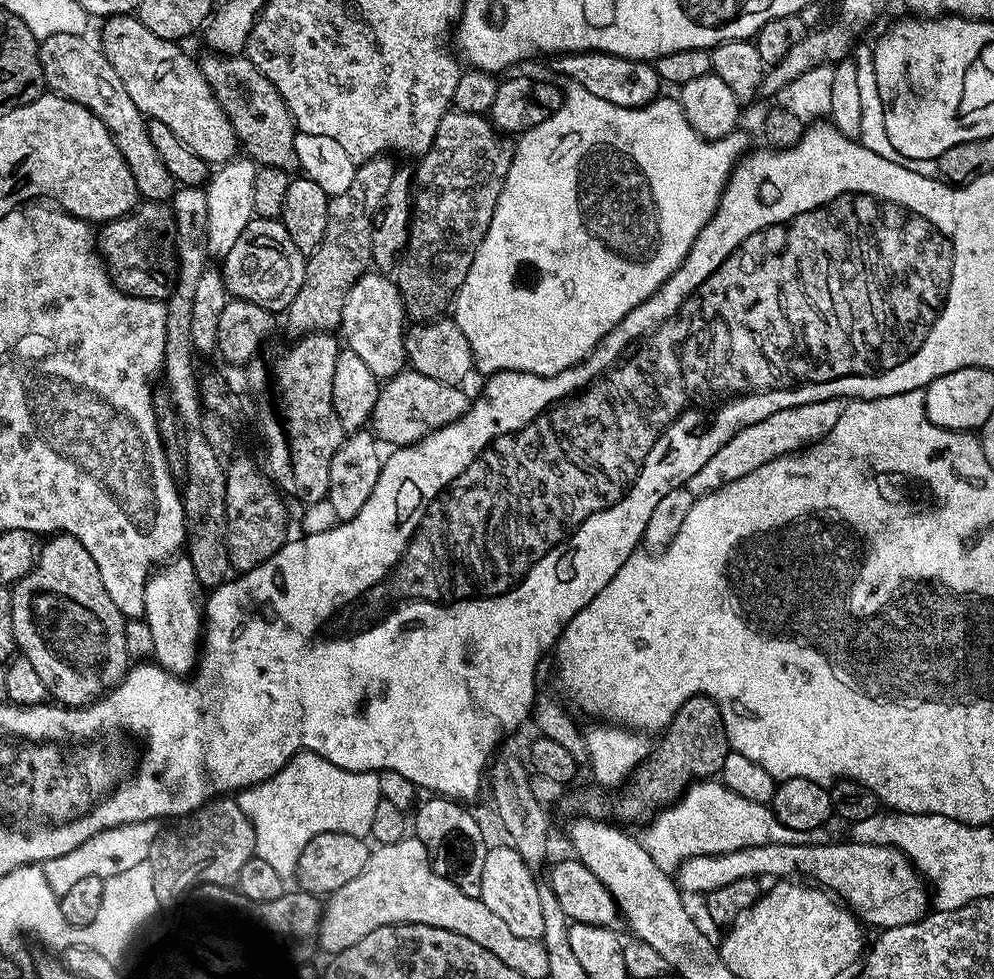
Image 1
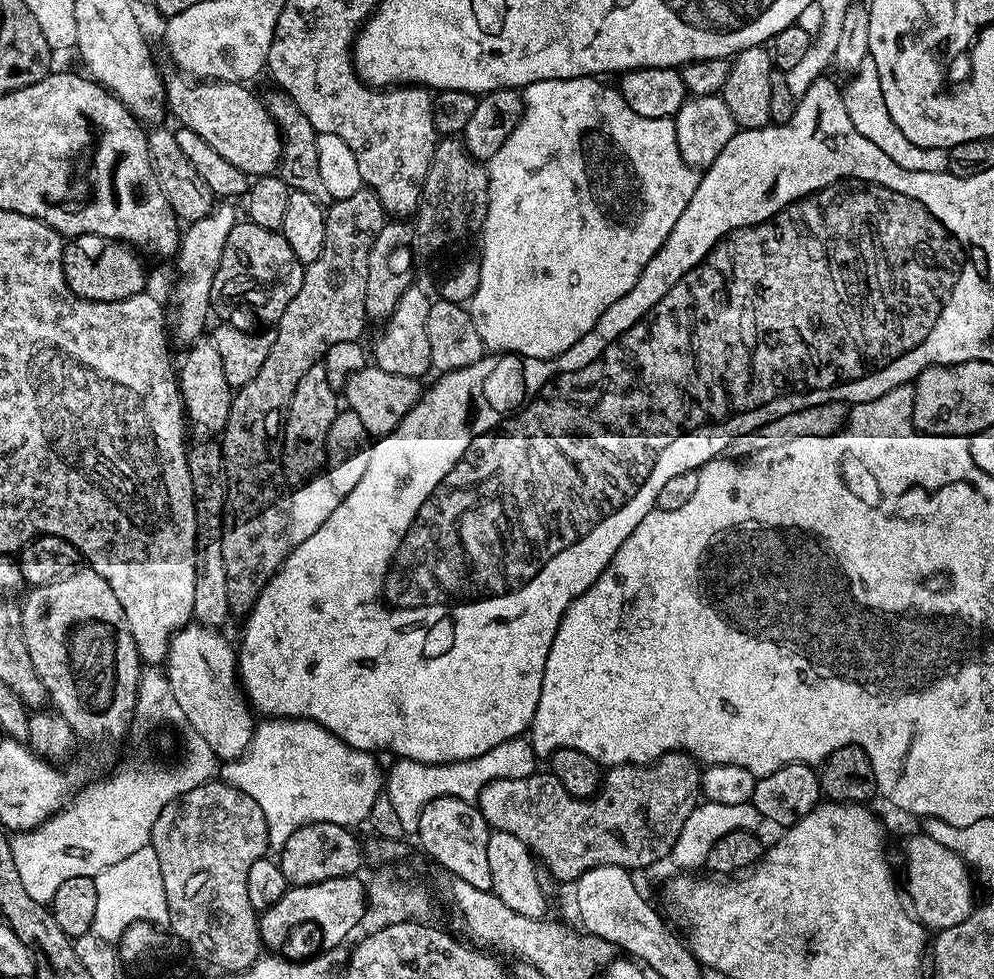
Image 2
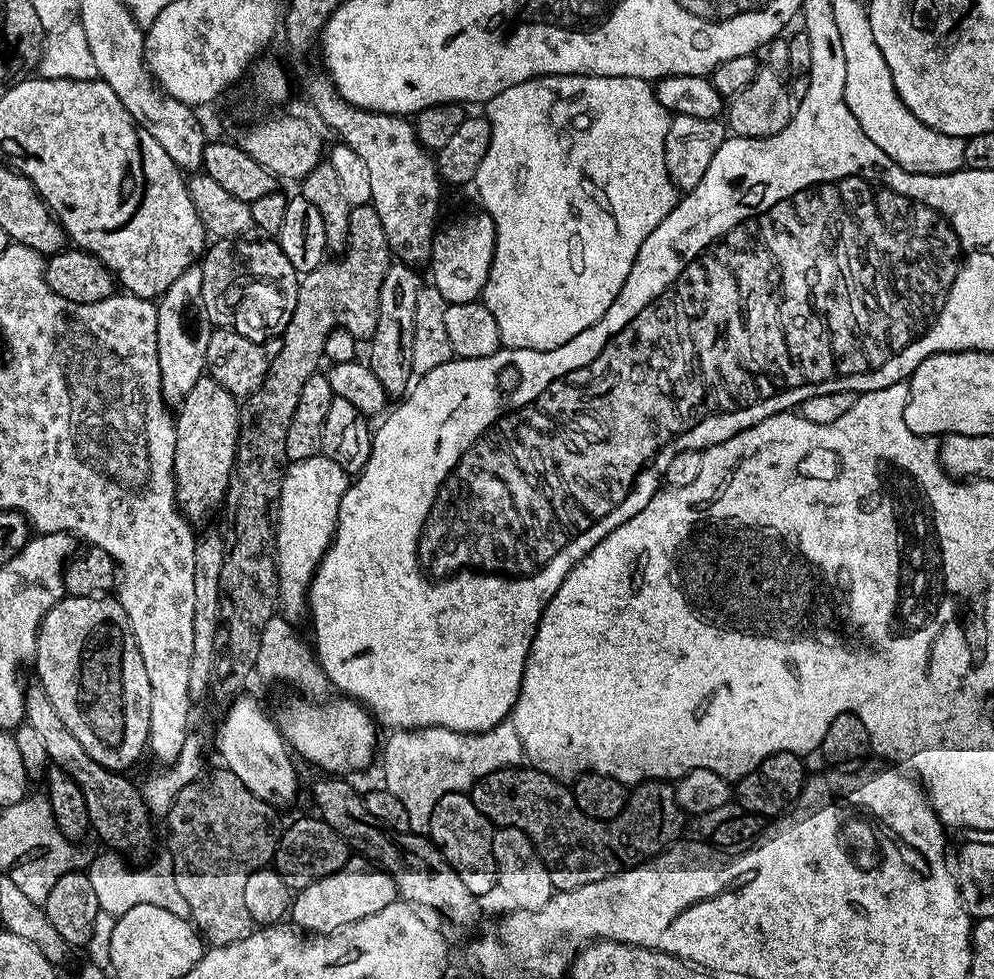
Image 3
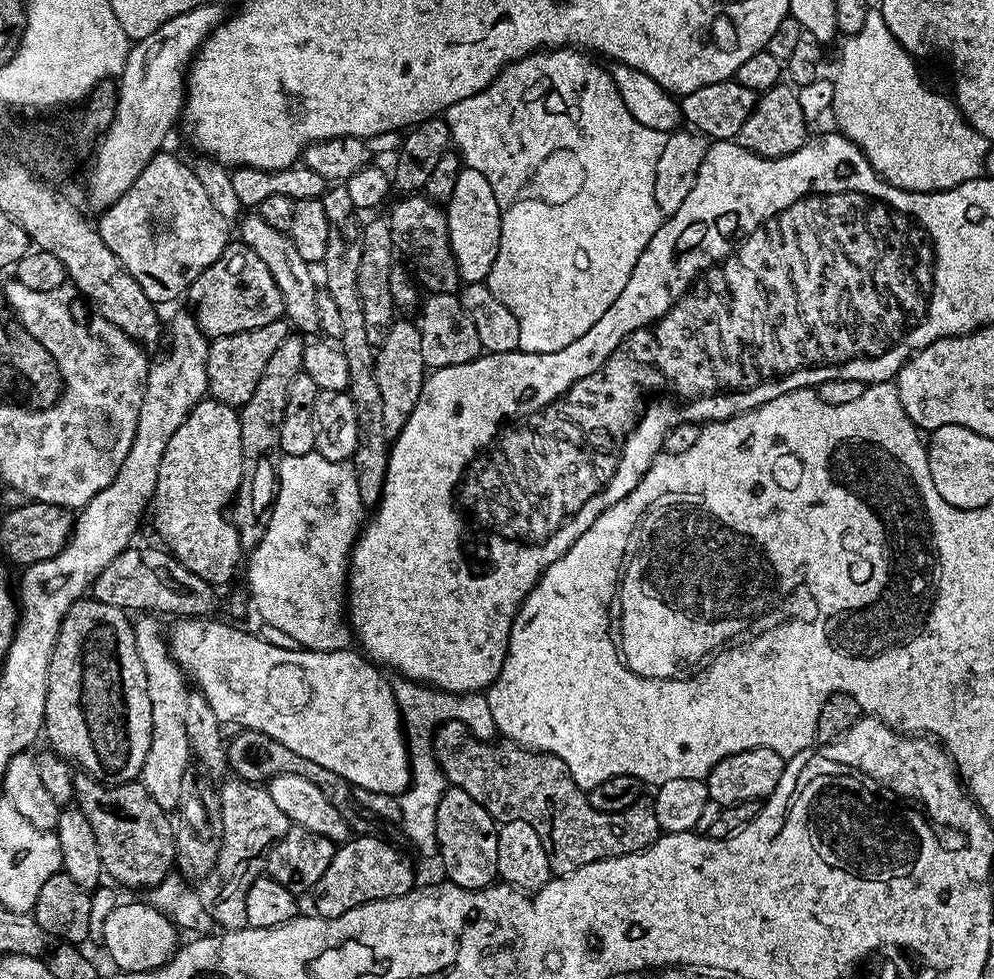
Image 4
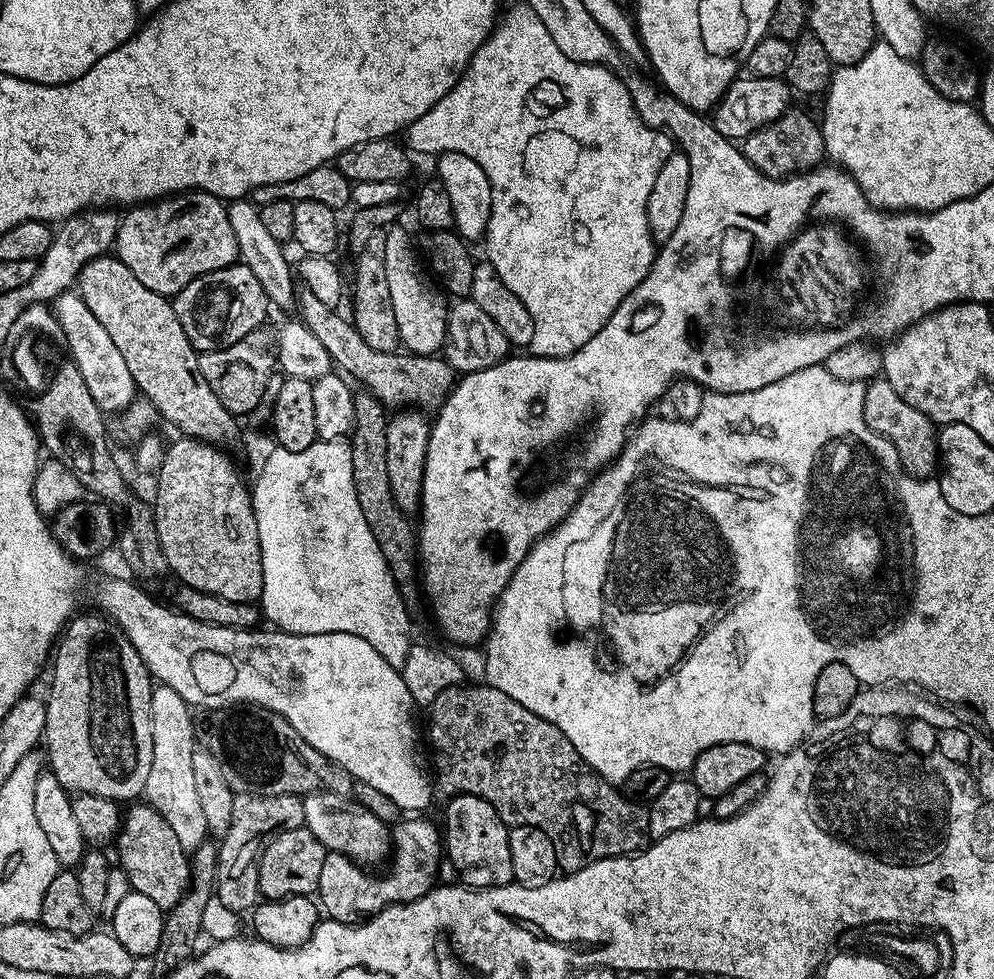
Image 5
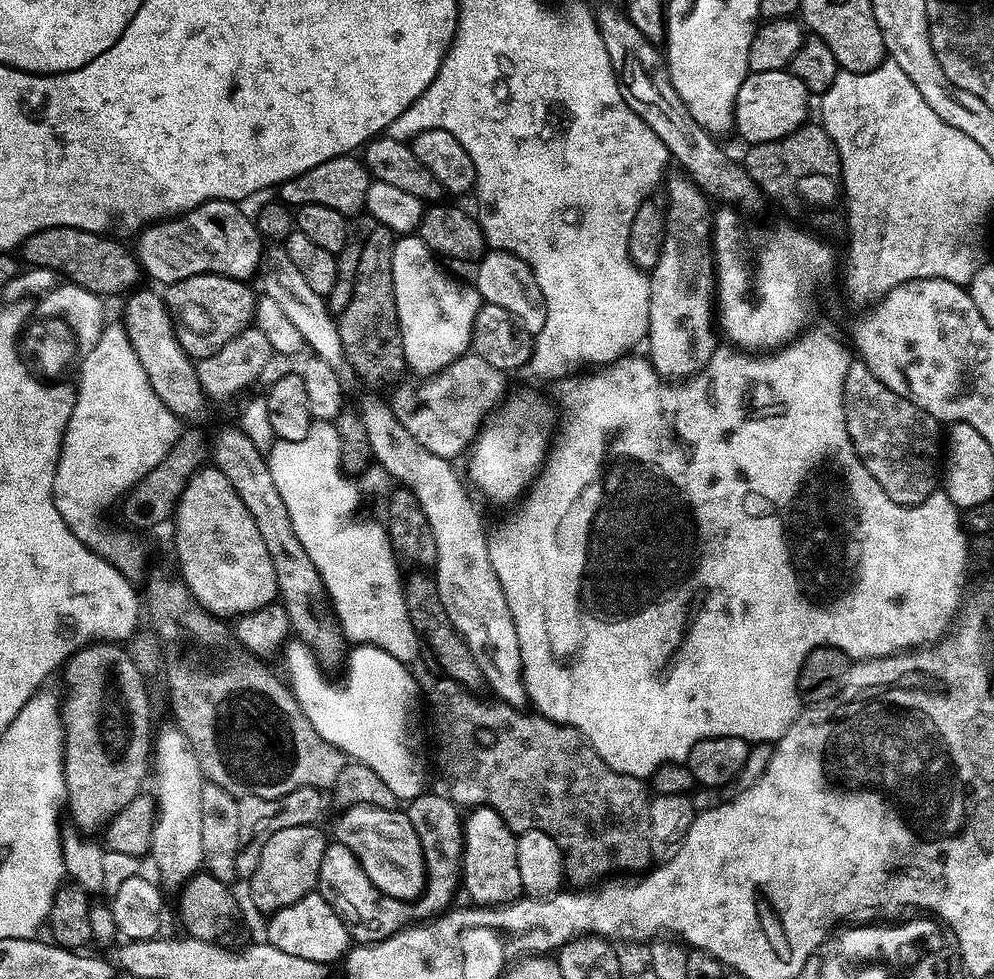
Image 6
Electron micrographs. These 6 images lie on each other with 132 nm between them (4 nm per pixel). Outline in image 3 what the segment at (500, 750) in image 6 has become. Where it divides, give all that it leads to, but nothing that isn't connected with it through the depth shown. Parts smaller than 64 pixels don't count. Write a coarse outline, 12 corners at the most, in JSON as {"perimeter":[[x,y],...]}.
{"perimeter":[[499,769],[470,789],[530,838],[556,892],[668,851],[686,814],[648,778],[595,820],[559,779]]}

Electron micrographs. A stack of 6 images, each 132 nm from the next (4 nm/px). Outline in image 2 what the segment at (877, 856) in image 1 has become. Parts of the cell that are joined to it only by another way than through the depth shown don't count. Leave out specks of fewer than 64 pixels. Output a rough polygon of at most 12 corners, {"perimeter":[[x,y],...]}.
{"perimeter":[[917,834],[905,842],[910,911],[929,930],[975,908],[968,865]]}

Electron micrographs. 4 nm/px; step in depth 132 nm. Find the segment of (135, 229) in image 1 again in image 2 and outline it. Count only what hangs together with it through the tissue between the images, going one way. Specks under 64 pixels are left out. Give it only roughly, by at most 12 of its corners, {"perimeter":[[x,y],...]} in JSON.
{"perimeter":[[98,234],[65,243],[62,270],[78,298],[122,302],[148,272],[130,244]]}

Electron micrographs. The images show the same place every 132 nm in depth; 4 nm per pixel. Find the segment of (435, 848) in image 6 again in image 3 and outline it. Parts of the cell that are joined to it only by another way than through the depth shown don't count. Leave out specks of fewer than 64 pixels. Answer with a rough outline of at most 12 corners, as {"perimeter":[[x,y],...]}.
{"perimeter":[[356,854],[310,882],[290,920],[337,932],[397,903],[394,878]]}

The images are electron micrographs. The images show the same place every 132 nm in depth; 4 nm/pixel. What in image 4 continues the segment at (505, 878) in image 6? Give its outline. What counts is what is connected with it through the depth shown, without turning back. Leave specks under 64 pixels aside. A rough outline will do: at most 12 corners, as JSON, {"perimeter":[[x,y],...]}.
{"perimeter":[[466,790],[437,808],[438,860],[463,888],[497,883],[498,822]]}

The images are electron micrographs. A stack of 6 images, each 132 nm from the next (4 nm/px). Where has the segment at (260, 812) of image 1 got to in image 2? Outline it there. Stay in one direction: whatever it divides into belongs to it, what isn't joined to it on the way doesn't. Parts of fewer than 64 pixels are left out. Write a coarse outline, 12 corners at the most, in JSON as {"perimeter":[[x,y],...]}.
{"perimeter":[[271,717],[225,783],[279,850],[304,825],[365,823],[373,753],[313,720]]}

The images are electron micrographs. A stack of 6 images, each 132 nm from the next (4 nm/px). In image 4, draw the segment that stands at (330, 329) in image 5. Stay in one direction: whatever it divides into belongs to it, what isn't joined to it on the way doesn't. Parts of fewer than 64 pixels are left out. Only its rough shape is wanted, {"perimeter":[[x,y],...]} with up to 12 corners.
{"perimeter":[[259,214],[241,223],[254,250],[282,294],[284,316],[319,329],[318,280],[287,232]]}

